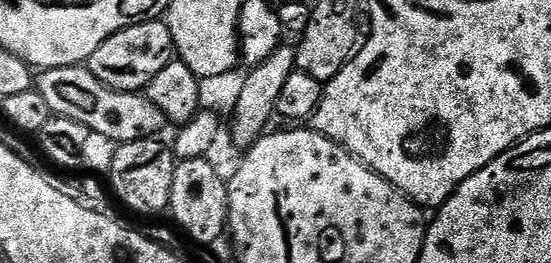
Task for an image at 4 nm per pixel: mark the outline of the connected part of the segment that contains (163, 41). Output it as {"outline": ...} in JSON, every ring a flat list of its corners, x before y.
{"outline":[[156,20,130,26,109,36,109,40,105,40,105,44,101,44,97,52,93,52,85,65,93,72,93,76,97,76,97,80,101,80,101,84,121,92,138,94,146,91,153,76,157,76,157,72,161,72,161,68,172,61,171,33,166,21]]}

